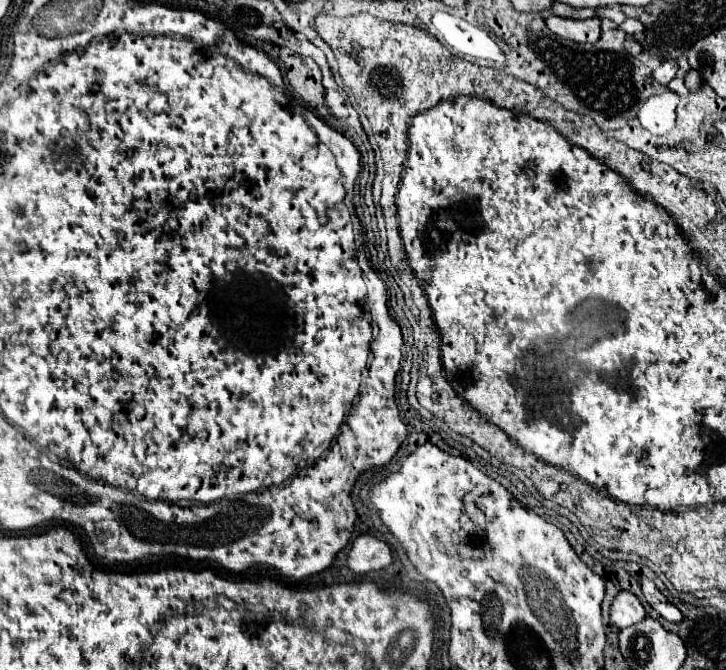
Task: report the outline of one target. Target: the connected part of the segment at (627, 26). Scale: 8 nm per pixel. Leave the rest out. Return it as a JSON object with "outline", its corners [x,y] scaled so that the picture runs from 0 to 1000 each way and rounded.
{"outline":[[[873,27],[860,30],[860,36],[854,36],[854,42],[860,42],[860,48],[862,48],[862,51],[868,51],[868,54],[884,51],[884,48],[890,45],[890,42],[887,42],[887,36],[884,36],[882,30],[873,30]]]}

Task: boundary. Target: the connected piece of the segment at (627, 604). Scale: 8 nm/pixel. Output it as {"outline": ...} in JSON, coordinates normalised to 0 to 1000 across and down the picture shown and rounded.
{"outline":[[[857,881],[848,887],[843,907],[840,907],[840,925],[846,934],[851,934],[854,940],[862,934],[871,934],[876,928],[882,928],[890,919],[884,899],[865,881]]]}

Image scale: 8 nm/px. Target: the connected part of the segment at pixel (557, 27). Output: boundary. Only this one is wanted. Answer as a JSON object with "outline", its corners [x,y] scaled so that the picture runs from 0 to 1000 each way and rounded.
{"outline":[[[758,21],[752,27],[752,39],[782,60],[791,63],[821,63],[826,57],[826,27],[813,27],[813,30],[788,30],[788,27],[774,27]]]}

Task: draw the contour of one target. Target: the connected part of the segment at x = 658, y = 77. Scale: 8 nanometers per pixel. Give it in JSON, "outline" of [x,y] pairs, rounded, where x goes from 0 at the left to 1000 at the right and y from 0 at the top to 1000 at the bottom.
{"outline":[[[917,90],[917,93],[912,93],[912,96],[901,104],[901,119],[904,119],[906,125],[917,128],[917,125],[931,113],[931,107],[934,107],[931,90]]]}

